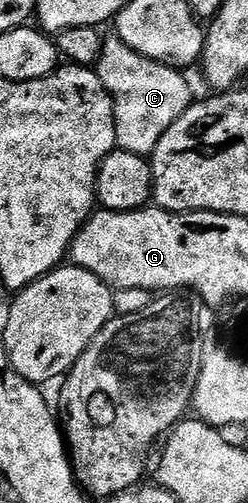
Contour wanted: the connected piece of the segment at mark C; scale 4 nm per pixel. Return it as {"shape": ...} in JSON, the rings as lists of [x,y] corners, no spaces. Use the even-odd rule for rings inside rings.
{"shape":[[[117,35],[103,42],[103,50],[97,62],[101,83],[115,108],[115,143],[127,153],[150,155],[157,147],[161,135],[181,119],[181,115],[193,104],[191,85],[177,69],[157,63],[129,47]]]}

